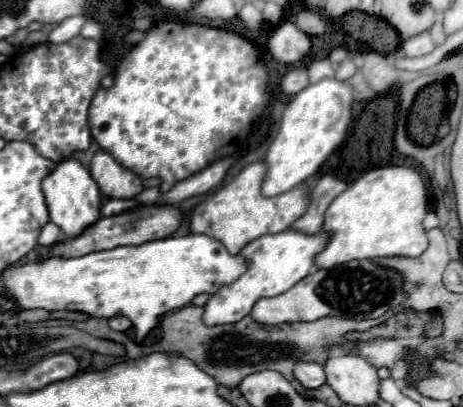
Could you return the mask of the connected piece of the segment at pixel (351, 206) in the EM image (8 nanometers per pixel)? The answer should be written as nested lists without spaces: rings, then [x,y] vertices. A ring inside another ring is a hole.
[[[399,165],[371,169],[327,207],[321,231],[329,233],[329,241],[325,249],[315,255],[315,267],[329,269],[353,259],[377,259],[391,255],[419,257],[427,249],[427,235],[421,225],[425,213],[427,189],[415,169]]]

